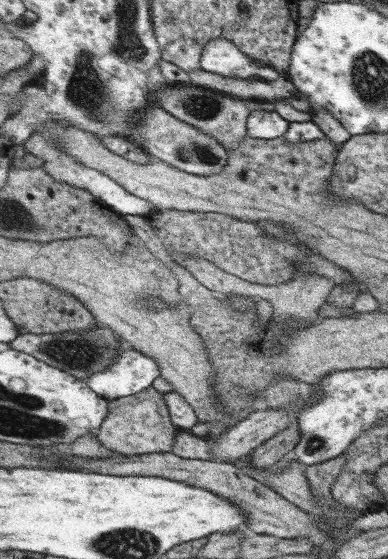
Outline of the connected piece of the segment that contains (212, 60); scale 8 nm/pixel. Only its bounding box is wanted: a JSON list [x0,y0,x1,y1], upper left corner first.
[199,39,279,81]

